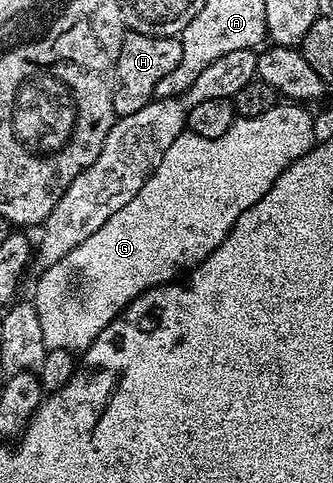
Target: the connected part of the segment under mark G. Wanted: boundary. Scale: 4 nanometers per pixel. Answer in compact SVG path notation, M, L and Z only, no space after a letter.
M277 104L273 108L269 108L269 112L263 113L262 116L236 117L229 132L225 132L225 136L206 138L190 132L177 135L173 144L169 144L169 148L165 148L165 156L161 156L157 168L147 177L145 184L141 184L141 192L137 192L137 196L133 196L133 200L129 200L129 204L125 204L125 208L113 212L113 216L109 216L109 220L105 220L105 224L101 224L101 228L97 228L97 232L93 232L93 236L89 236L89 240L81 240L81 244L77 244L77 248L73 248L73 252L69 252L69 256L57 260L57 264L53 264L48 270L42 271L38 275L39 283L35 286L33 301L37 308L37 316L41 316L41 336L45 336L47 349L72 352L88 350L93 344L93 340L97 340L100 332L134 298L141 296L154 286L165 286L176 281L184 272L189 272L194 266L204 262L219 247L221 240L225 240L225 236L229 236L229 228L233 228L233 224L237 224L237 216L241 216L241 212L245 212L245 208L253 208L253 204L257 204L257 200L261 200L261 196L265 196L265 192L269 192L269 188L273 188L277 176L281 176L281 172L285 172L285 168L289 168L289 164L293 164L293 160L305 156L305 152L309 152L315 143L313 114L303 104Z

